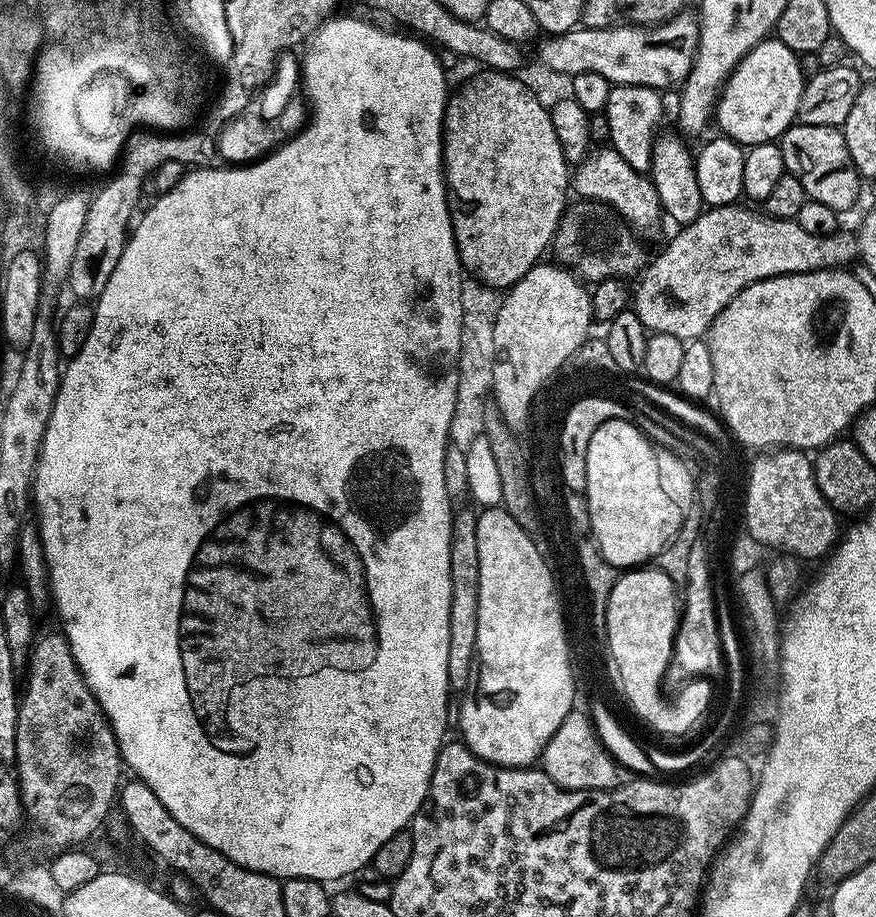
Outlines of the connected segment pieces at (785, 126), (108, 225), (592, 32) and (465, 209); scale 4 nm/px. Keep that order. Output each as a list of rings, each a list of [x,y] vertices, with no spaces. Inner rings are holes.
[[[765,38],[736,63],[724,80],[714,104],[715,123],[720,123],[723,135],[741,146],[779,141],[793,127],[805,83],[799,55],[781,40]]]
[[[111,182],[100,188],[100,197],[96,196],[91,201],[84,229],[78,239],[77,252],[66,273],[68,292],[73,301],[84,302],[100,293],[106,286],[118,258],[124,252],[126,226],[124,212],[120,212],[120,204],[124,204],[124,196],[120,196],[120,192],[112,192]]]
[[[577,26],[570,32],[553,35],[541,46],[540,52],[549,68],[577,76],[580,72],[602,74],[615,86],[641,84],[650,88],[650,56],[644,48],[642,26],[617,26],[615,28],[586,28]]]
[[[480,70],[449,95],[448,102],[444,106],[442,143],[444,145],[444,182],[448,189],[448,213],[452,215],[452,233],[456,239],[456,249],[460,255],[463,271],[471,274],[480,283],[488,285],[489,288],[507,290],[536,267],[544,251],[546,253],[549,251],[552,237],[556,235],[556,228],[560,225],[560,219],[563,218],[564,209],[570,200],[570,165],[562,154],[558,134],[554,134],[551,111],[544,108],[542,102],[538,102],[538,98],[534,98],[534,94],[525,86],[523,79],[506,72]]]

